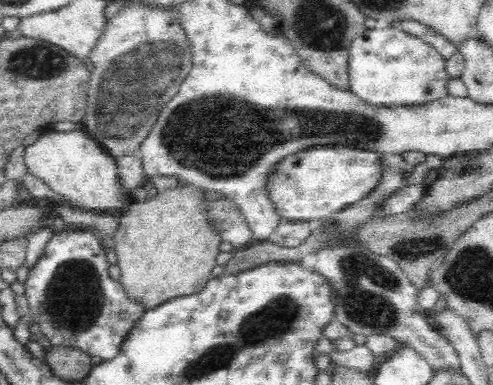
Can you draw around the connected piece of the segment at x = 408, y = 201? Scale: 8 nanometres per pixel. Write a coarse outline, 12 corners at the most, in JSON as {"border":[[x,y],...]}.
{"border":[[443,164],[428,168],[420,182],[408,184],[387,198],[381,206],[386,215],[416,208],[439,179]]}

